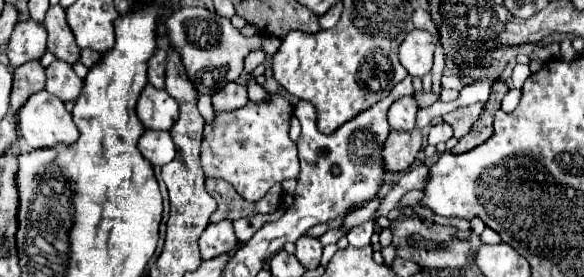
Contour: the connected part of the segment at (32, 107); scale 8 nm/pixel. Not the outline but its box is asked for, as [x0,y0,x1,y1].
[17,91,79,149]

